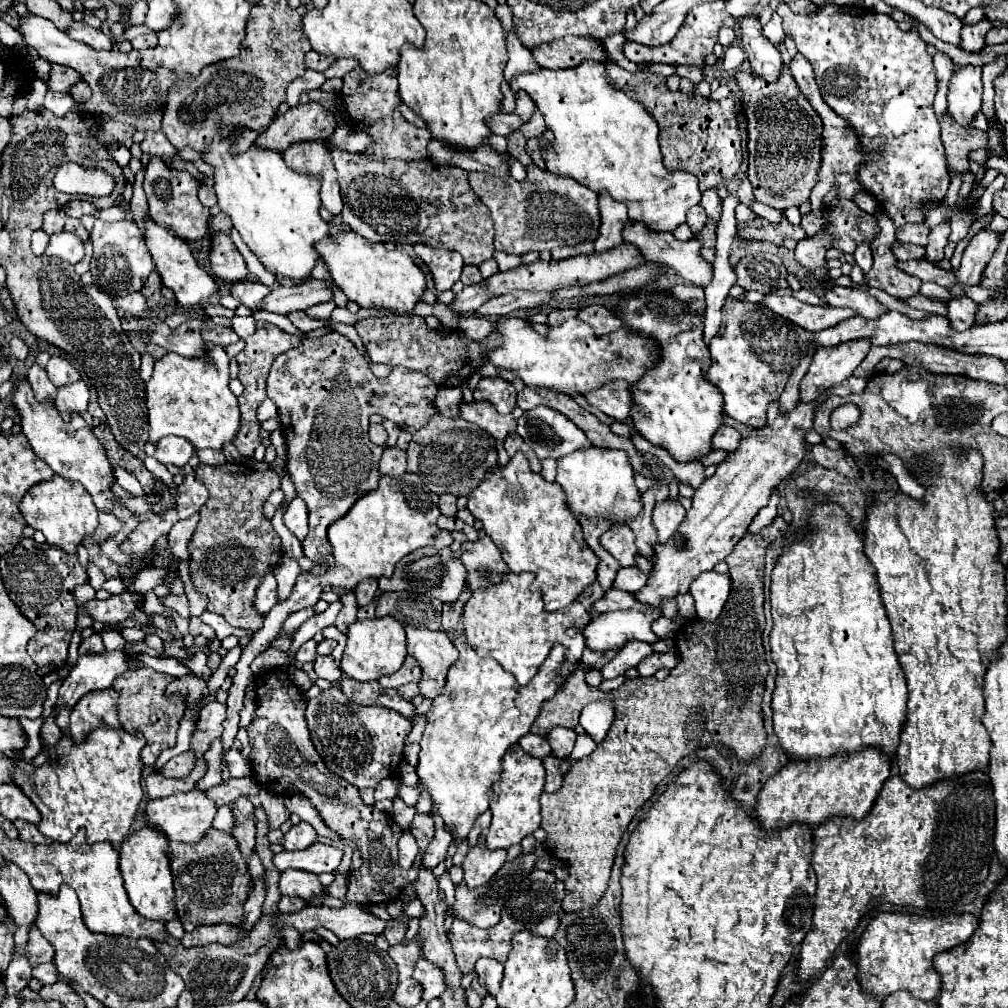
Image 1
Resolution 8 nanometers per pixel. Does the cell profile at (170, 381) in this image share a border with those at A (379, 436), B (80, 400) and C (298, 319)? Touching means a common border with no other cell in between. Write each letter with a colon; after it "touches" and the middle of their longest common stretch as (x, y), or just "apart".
A: apart
B: apart
C: apart

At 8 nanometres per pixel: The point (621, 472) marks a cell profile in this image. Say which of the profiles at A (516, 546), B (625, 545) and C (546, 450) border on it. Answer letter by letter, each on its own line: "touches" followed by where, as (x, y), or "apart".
A: touches (565, 501)
B: touches (617, 523)
C: touches (574, 450)

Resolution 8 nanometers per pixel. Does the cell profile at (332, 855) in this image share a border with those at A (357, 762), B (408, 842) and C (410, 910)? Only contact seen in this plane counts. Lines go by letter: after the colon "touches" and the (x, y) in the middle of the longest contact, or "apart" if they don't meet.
A: apart
B: apart
C: apart

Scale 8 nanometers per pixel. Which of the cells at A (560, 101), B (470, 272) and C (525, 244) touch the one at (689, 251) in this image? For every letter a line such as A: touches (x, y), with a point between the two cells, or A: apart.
A: touches (648, 228)
B: apart
C: apart

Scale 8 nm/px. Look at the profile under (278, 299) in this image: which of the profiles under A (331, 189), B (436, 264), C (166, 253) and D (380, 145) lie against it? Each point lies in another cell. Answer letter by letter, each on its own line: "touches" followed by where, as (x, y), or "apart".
A: apart
B: apart
C: apart
D: apart

